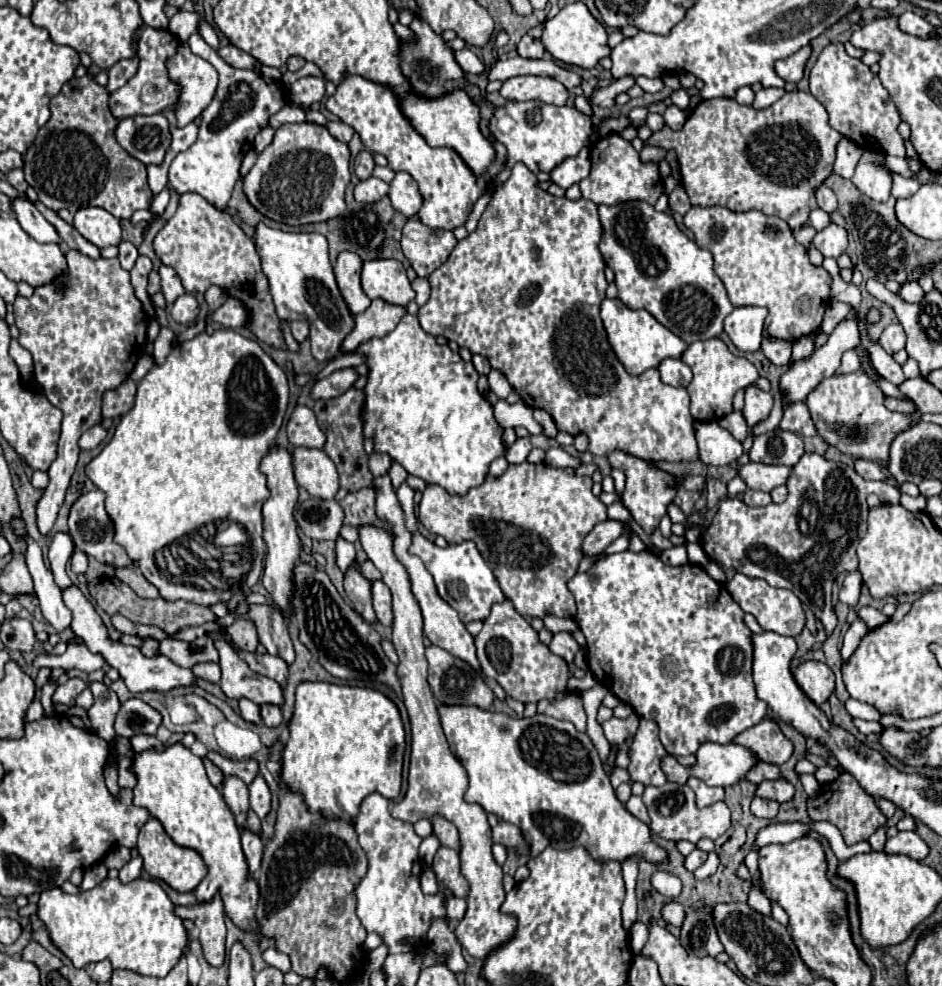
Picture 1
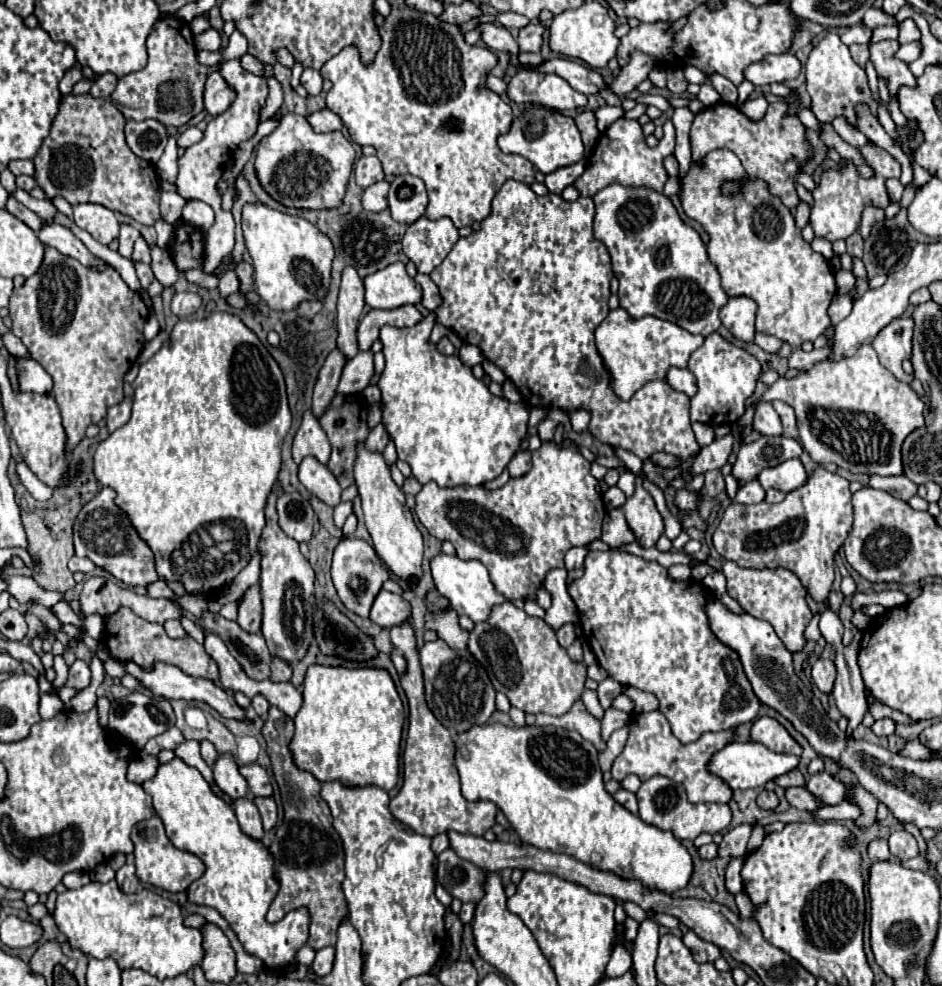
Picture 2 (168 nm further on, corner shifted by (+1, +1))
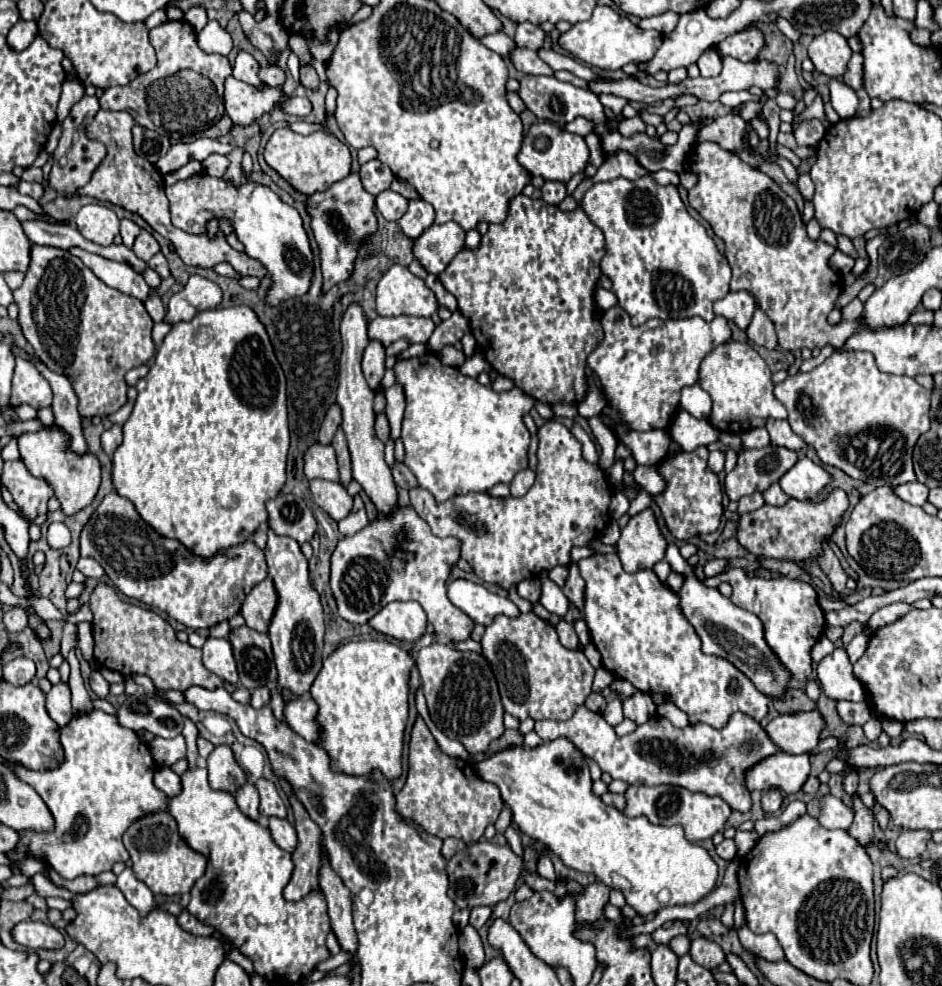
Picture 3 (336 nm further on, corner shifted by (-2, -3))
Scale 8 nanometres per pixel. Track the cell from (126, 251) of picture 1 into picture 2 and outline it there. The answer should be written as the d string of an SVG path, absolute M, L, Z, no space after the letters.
M127 224L121 226L121 234L119 234L119 254L123 258L131 258L133 244L135 244L137 238L139 238L139 232L133 226L127 226Z

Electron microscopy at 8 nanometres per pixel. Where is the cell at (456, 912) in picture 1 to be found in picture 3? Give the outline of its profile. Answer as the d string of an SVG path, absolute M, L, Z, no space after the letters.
M484 906L472 908L472 912L470 912L470 924L472 924L476 930L480 930L480 928L488 922L490 916L492 916L492 908L484 908Z

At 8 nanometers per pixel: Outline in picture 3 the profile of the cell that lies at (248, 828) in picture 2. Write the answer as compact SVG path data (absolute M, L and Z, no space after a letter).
M246 780L246 784L236 790L234 798L236 798L238 808L246 816L250 816L252 820L260 820L260 814L258 814L258 802L260 800L258 800L258 792L256 792L256 788L254 788L254 784L250 780Z

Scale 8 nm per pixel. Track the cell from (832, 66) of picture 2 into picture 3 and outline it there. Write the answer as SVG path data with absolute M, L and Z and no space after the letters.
M834 30L822 32L808 46L808 56L814 62L814 68L826 76L842 76L846 64L852 56L852 50L846 38Z

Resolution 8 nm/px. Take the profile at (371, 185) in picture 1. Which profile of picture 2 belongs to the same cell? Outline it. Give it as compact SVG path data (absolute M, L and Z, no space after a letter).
M381 180L377 184L371 184L369 188L363 190L363 196L361 196L361 204L365 210L371 210L371 212L381 212L387 208L387 192L389 192L389 182Z

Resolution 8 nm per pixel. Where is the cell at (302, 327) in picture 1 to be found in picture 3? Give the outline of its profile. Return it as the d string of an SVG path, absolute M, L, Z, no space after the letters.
M350 172L344 180L328 186L324 192L316 192L306 198L306 210L312 220L312 232L320 248L324 290L330 290L334 284L350 280L362 242L366 242L368 236L372 236L372 232L376 232L378 228L374 200L376 198L362 188L358 172Z

